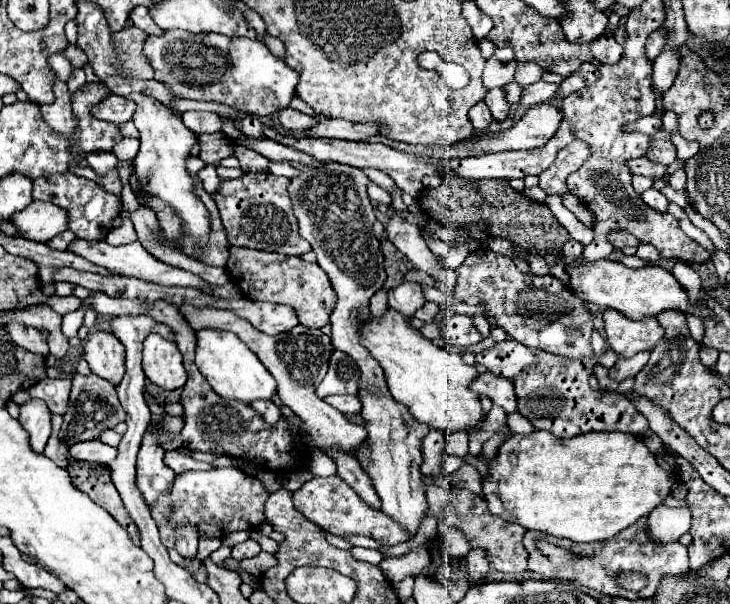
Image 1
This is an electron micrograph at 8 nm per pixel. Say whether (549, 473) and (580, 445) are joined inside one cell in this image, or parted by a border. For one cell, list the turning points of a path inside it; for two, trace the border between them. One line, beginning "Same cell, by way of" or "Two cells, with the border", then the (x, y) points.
Same cell, by way of (564, 461)

